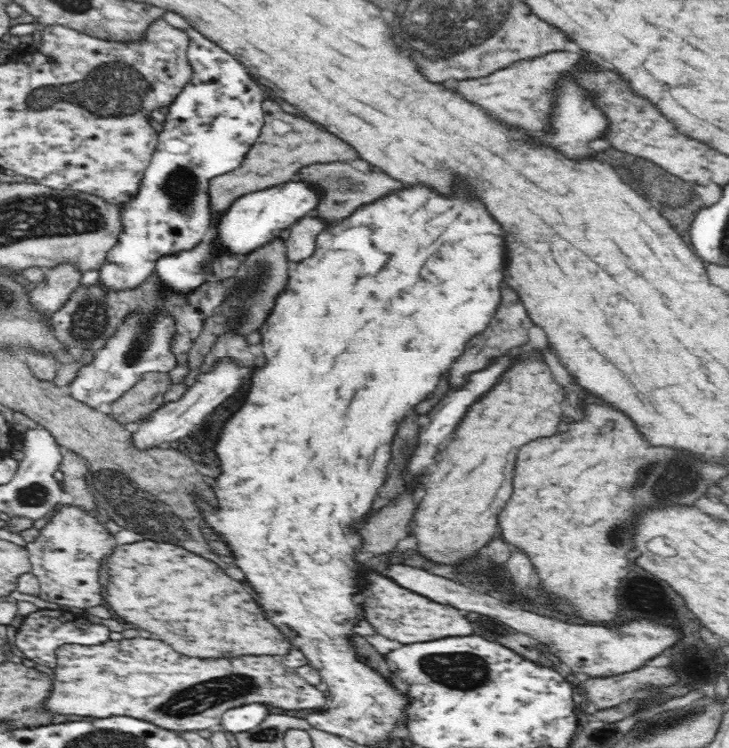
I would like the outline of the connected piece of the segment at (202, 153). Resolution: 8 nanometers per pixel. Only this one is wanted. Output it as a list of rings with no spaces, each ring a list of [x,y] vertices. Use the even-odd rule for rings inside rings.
[[[164,12],[162,17],[170,26],[186,31],[189,36],[187,59],[193,70],[193,78],[169,104],[162,131],[158,133],[158,148],[145,170],[138,194],[123,203],[121,233],[99,270],[100,283],[108,292],[120,292],[141,285],[155,270],[159,258],[196,248],[196,244],[206,238],[212,222],[209,181],[239,168],[264,126],[264,94],[262,88],[250,78],[248,70],[226,50],[216,46],[198,30],[190,28],[176,12]]]

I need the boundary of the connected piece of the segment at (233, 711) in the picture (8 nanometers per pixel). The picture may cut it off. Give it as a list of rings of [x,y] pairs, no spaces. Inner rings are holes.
[[[246,704],[230,708],[222,715],[220,729],[228,732],[244,732],[257,727],[266,717],[269,707],[264,704]]]

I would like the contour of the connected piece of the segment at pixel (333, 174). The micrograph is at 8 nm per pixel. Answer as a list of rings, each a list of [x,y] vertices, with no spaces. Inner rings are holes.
[[[332,162],[332,164],[312,164],[308,168],[302,168],[300,170],[300,178],[302,182],[308,182],[308,184],[314,184],[316,188],[320,188],[320,192],[324,192],[318,204],[318,210],[316,210],[316,216],[324,218],[326,222],[336,222],[336,220],[342,220],[346,216],[350,216],[358,206],[362,204],[368,204],[368,202],[374,202],[394,190],[402,190],[404,184],[382,174],[382,172],[368,172],[368,174],[362,174],[358,172],[356,168],[340,162]],[[336,204],[342,204],[342,208],[336,208]]]

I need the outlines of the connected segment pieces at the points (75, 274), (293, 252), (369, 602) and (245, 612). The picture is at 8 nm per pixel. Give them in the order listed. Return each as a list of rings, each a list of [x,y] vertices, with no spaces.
[[[70,263],[45,270],[45,279],[36,283],[32,292],[28,292],[29,302],[36,313],[50,317],[70,300],[72,292],[79,285],[81,274]]]
[[[302,218],[298,220],[292,228],[290,228],[290,236],[285,240],[286,257],[288,260],[292,260],[292,263],[296,260],[304,260],[308,256],[312,256],[314,252],[314,240],[316,236],[324,230],[324,222],[320,218]]]
[[[378,572],[364,574],[362,594],[366,596],[366,602],[362,604],[364,618],[374,626],[378,634],[390,640],[410,644],[410,642],[438,640],[446,636],[470,636],[474,633],[472,624],[468,622],[464,612],[456,608],[446,608],[444,604],[434,604],[434,600],[426,600],[424,596],[418,596],[416,592],[400,588],[398,584],[394,584],[394,580]]]
[[[142,540],[142,542],[118,546],[110,554],[108,564],[110,564],[112,580],[106,586],[108,596],[104,602],[108,602],[118,612],[118,616],[124,618],[124,622],[136,624],[136,628],[154,634],[156,640],[164,640],[184,656],[234,658],[244,654],[254,654],[254,656],[268,654],[268,656],[281,658],[291,650],[290,642],[276,630],[276,626],[272,626],[264,618],[260,606],[254,602],[254,598],[244,588],[244,584],[226,576],[214,562],[202,556],[196,556],[174,544]]]

